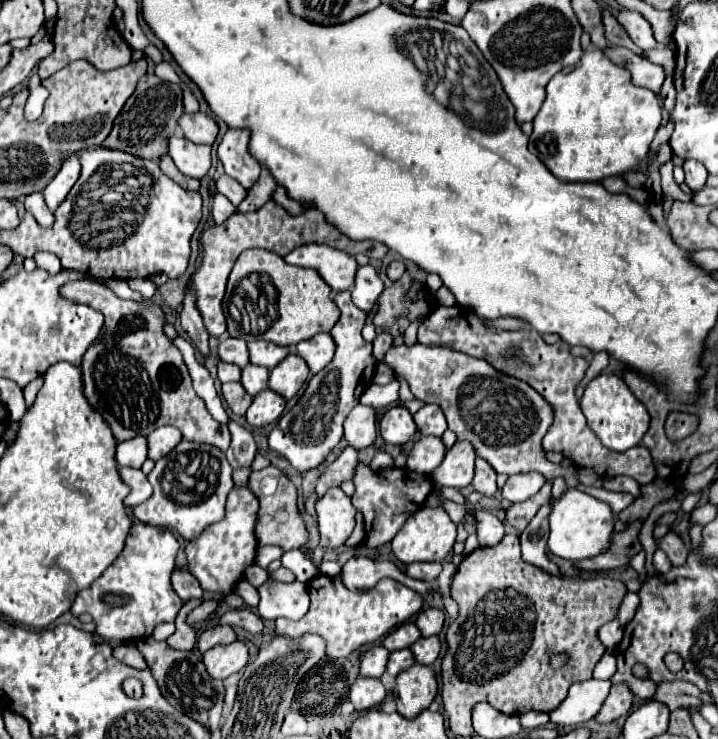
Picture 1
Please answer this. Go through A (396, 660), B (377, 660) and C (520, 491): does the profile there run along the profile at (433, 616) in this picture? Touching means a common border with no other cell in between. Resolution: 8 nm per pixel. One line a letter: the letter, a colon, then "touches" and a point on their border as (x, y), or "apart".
A: apart
B: apart
C: apart

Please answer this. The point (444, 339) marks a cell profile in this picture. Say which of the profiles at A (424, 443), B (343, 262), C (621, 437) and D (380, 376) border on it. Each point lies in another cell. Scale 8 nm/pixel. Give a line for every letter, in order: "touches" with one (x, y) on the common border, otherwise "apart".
A: apart
B: apart
C: touches (597, 436)
D: apart

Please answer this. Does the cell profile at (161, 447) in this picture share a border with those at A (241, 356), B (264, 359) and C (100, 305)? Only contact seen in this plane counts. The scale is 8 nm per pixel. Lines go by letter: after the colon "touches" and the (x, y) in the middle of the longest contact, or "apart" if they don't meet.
A: apart
B: apart
C: touches (168, 425)

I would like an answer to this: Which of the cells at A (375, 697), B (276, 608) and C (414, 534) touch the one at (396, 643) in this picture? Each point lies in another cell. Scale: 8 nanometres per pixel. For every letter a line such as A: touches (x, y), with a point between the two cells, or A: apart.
A: apart
B: apart
C: apart

